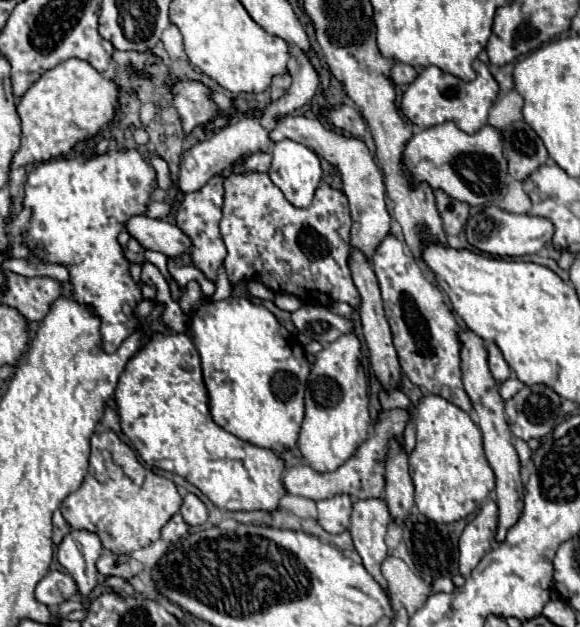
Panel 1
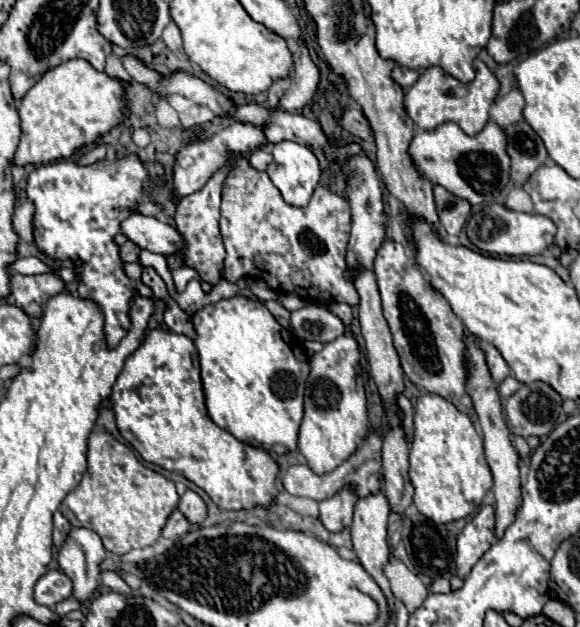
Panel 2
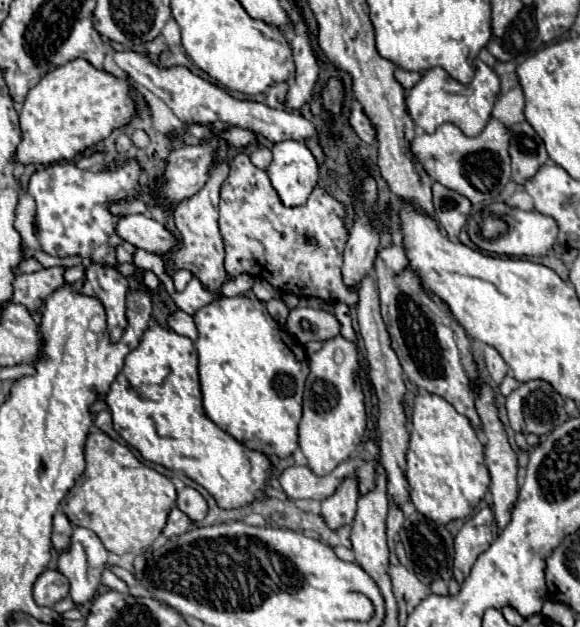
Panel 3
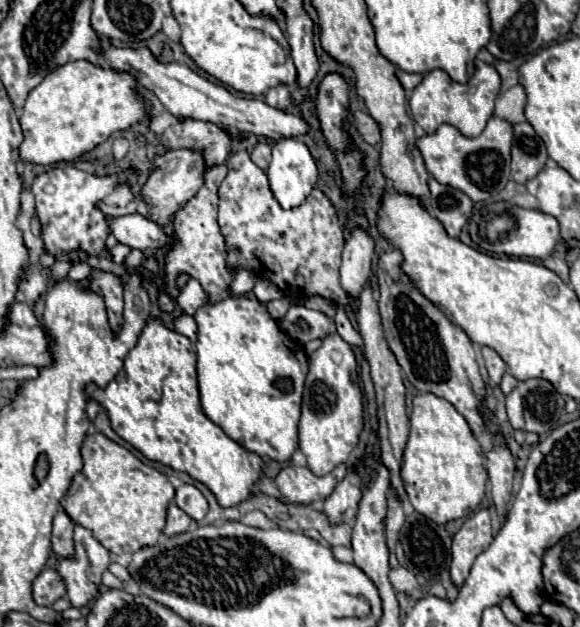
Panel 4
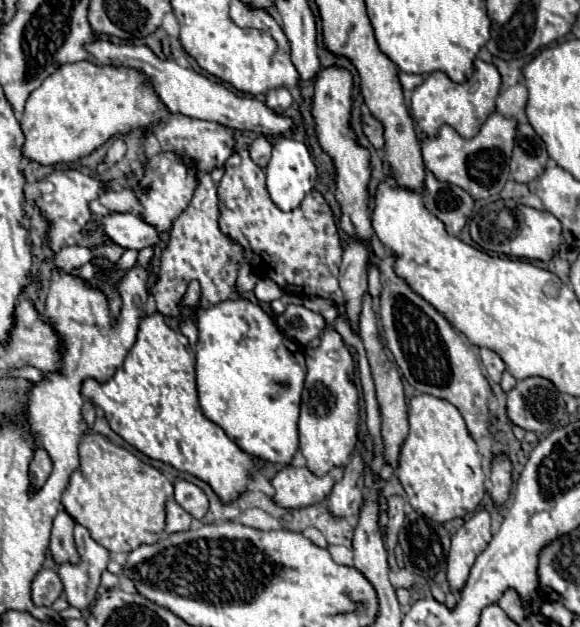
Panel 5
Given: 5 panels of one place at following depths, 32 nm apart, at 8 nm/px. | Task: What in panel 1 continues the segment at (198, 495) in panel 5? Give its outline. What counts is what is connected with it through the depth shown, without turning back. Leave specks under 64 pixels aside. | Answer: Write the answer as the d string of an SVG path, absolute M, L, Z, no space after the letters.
M186 494L186 496L184 496L182 506L180 506L180 514L184 516L184 520L186 520L190 526L200 526L200 524L204 524L206 518L208 518L206 506L204 506L204 502L202 502L196 494Z

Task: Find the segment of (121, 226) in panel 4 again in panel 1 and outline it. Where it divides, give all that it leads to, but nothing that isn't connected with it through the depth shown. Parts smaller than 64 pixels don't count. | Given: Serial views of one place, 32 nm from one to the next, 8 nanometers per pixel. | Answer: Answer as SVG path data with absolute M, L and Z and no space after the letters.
M140 214L140 216L132 216L128 224L124 224L124 228L146 250L162 252L164 256L170 256L170 258L190 248L190 238L178 226L164 220L154 220Z

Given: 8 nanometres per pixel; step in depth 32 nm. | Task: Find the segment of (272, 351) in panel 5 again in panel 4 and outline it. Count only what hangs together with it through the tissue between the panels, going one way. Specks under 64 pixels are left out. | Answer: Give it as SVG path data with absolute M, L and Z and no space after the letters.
M244 296L226 298L216 304L198 308L198 388L204 414L218 424L234 442L248 452L268 456L276 462L286 462L298 448L298 420L304 380L308 374L308 362L304 348L292 342L268 310L258 302Z

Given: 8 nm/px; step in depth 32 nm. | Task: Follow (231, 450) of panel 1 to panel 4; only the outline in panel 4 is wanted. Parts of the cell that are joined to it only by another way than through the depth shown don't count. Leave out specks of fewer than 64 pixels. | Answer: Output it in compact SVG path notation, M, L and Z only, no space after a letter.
M150 318L138 338L138 344L128 352L128 360L124 368L116 374L116 378L106 386L98 388L96 384L86 386L86 394L96 400L108 414L112 422L112 430L122 436L128 444L140 450L148 460L162 462L174 470L182 470L192 478L206 484L220 506L234 506L250 496L254 482L258 482L262 472L262 458L244 450L238 442L226 436L226 432L216 426L202 412L200 396L198 396L198 380L196 380L196 352L186 336L166 328L160 318Z

